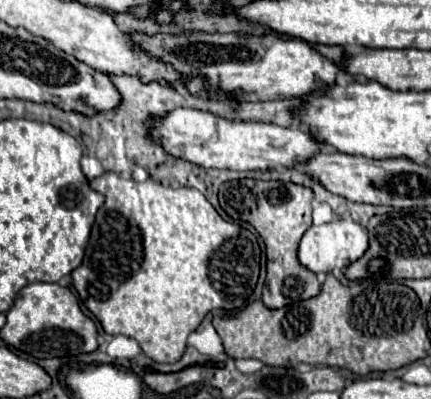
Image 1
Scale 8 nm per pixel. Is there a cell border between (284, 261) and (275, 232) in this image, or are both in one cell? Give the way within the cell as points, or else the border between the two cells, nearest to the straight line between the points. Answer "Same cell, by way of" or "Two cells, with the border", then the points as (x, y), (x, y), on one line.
Same cell, by way of (291, 253)

